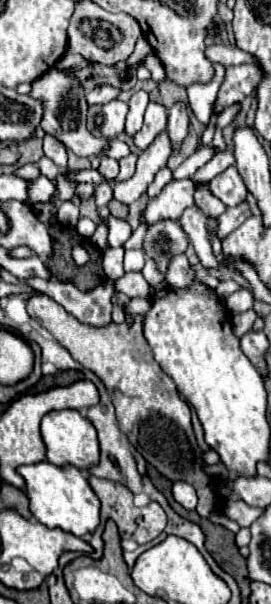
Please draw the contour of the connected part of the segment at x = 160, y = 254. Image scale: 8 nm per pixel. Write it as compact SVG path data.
M163 220L147 230L145 254L157 262L161 272L167 272L169 260L175 254L185 252L187 244L189 244L189 238L183 232L183 228L179 226L179 222Z

